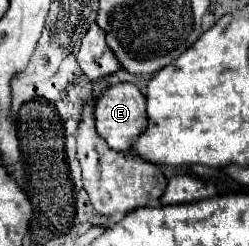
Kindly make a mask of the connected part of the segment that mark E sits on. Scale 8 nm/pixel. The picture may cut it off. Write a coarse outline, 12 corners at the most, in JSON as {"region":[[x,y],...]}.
{"region":[[133,83],[101,93],[97,133],[127,153],[147,127],[145,97]]}

